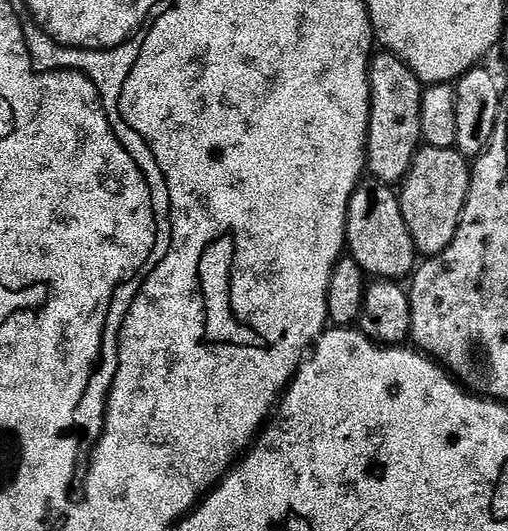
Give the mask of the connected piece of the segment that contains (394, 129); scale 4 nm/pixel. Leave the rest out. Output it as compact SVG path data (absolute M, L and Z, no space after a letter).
M378 51L371 56L370 126L366 132L366 167L369 176L381 184L394 187L401 183L423 144L420 127L423 88L423 82L396 55Z

